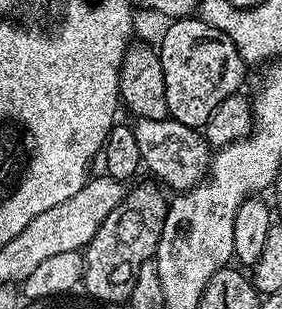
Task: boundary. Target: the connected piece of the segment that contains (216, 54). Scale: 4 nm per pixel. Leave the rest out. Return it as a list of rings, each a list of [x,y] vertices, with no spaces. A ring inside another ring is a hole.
[[[199,16],[177,18],[168,26],[171,27],[164,32],[163,39],[157,42],[161,68],[165,72],[167,113],[181,124],[202,128],[221,100],[244,89],[243,77],[249,70],[229,36],[210,27]]]

